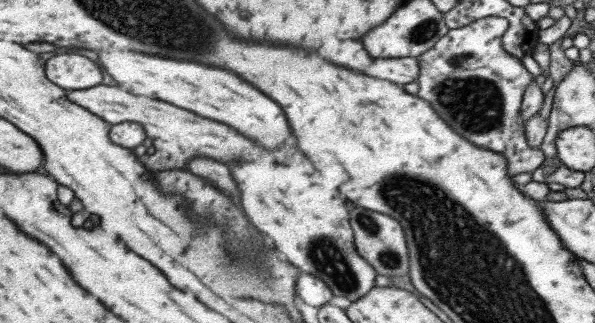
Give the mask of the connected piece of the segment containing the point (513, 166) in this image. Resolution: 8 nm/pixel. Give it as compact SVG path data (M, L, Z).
M482 17L465 27L449 29L446 35L439 38L421 55L414 57L418 60L419 71L417 95L430 103L431 109L463 139L470 141L477 147L494 151L506 159L508 175L529 173L541 165L544 155L538 147L527 145L523 121L519 117L522 92L532 83L533 76L523 68L521 60L509 55L501 49L501 36L507 30L508 21L502 17Z

